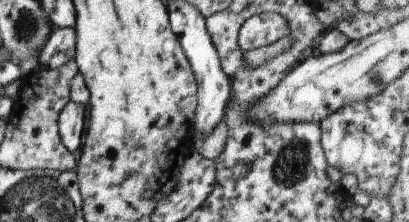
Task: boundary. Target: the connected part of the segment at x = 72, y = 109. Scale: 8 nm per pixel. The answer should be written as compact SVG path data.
M72 101L58 113L57 133L61 143L72 153L77 154L86 127L86 105Z

